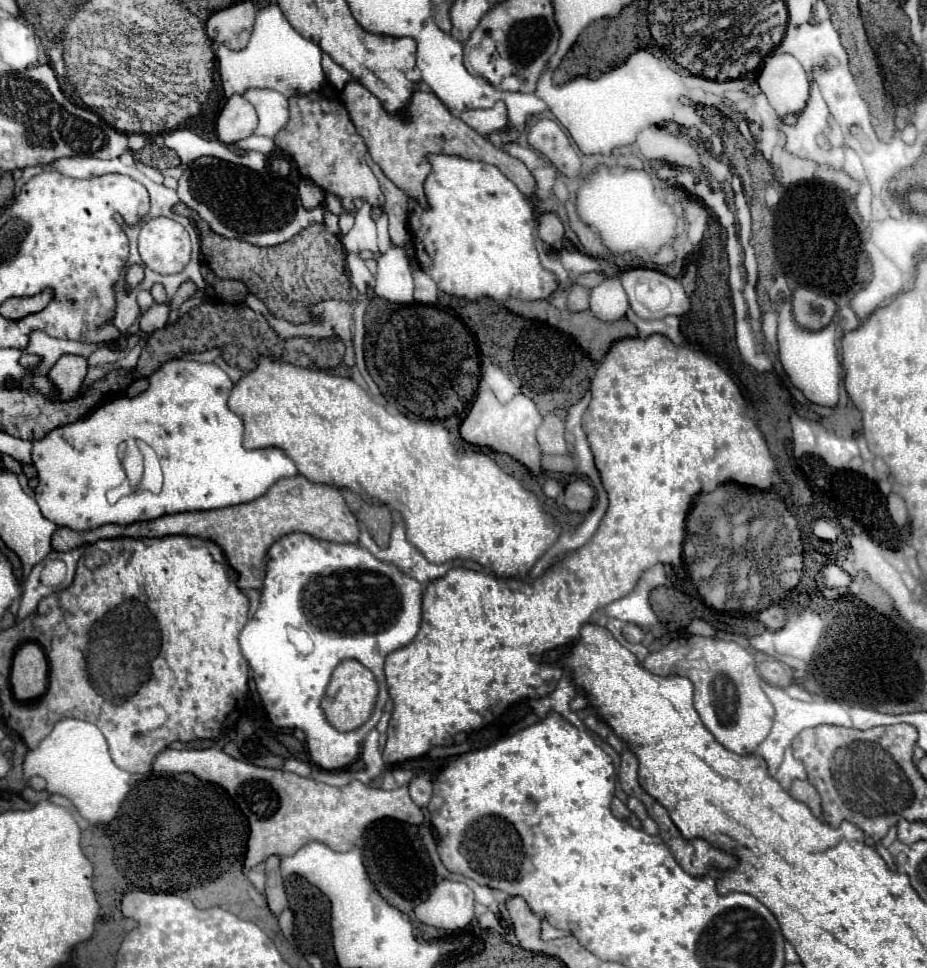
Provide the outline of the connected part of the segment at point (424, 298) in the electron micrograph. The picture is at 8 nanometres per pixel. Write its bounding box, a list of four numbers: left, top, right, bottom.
[414,269,438,305]

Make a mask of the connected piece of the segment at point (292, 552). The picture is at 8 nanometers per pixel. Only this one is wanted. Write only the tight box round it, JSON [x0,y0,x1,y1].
[240,533,424,771]

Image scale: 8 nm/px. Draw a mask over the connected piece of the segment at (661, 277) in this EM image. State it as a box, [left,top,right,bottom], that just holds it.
[620,269,690,319]

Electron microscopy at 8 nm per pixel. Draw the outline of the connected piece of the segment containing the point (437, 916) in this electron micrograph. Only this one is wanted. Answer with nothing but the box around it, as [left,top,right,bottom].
[416,881,474,929]

